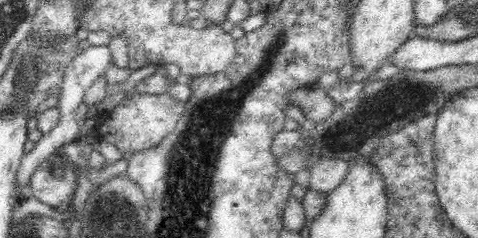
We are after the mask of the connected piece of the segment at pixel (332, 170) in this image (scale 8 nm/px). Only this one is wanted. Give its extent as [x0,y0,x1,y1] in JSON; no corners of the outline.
[308,158,348,193]

